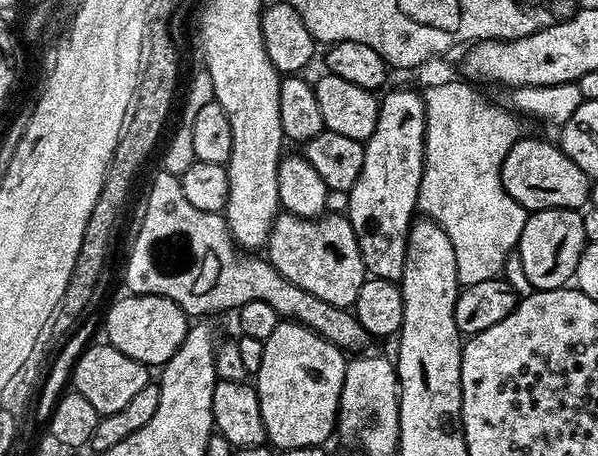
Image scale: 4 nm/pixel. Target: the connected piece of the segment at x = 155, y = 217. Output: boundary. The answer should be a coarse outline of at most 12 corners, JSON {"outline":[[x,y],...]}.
{"outline":[[158,171],[126,261],[131,294],[191,318],[268,303],[337,349],[350,309],[235,245],[222,213]]}

